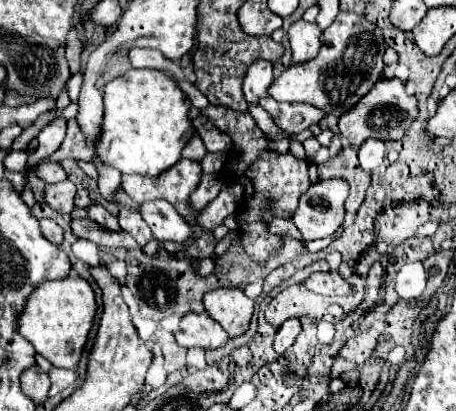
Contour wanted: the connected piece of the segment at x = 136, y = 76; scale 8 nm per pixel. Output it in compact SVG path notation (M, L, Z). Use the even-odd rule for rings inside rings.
M127 70L103 88L103 122L95 144L99 162L123 174L157 176L181 160L181 150L195 128L187 118L191 108L181 88L161 70Z

